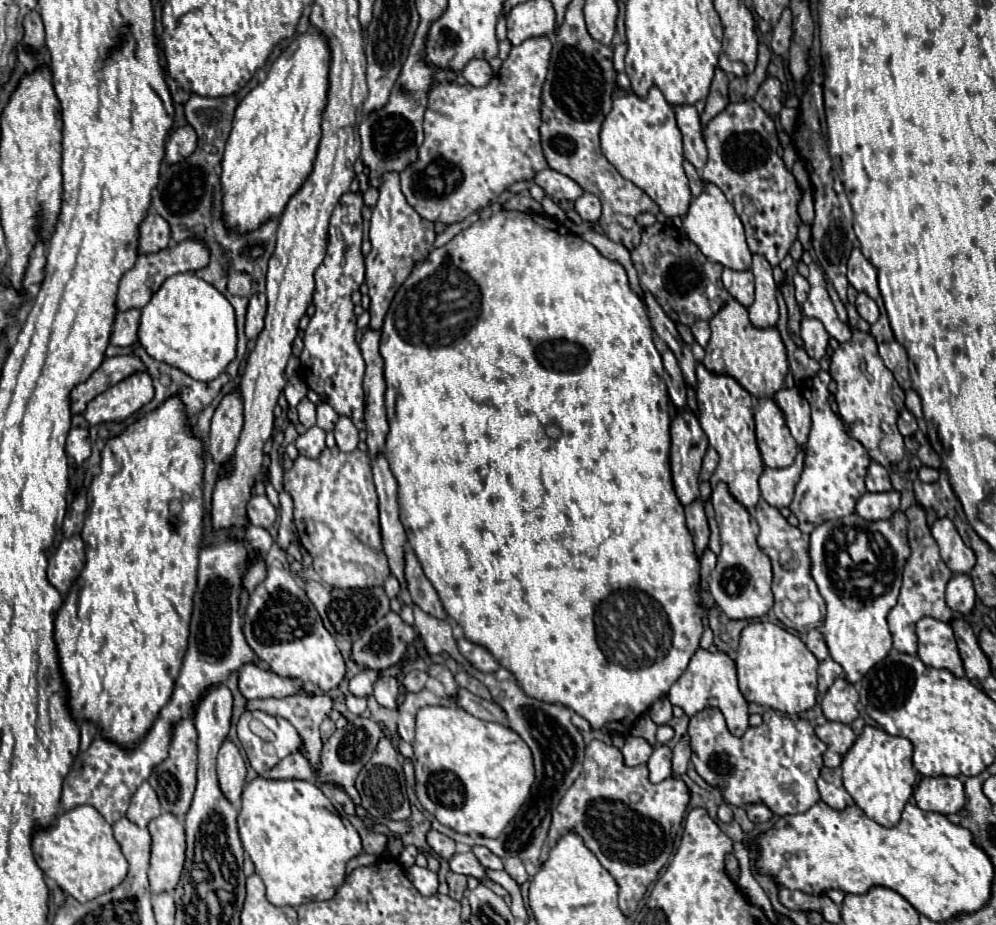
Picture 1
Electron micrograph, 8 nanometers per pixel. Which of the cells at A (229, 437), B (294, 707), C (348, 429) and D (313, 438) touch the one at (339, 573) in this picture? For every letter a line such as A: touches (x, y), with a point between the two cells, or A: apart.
A: apart
B: apart
C: touches (345, 451)
D: touches (313, 458)

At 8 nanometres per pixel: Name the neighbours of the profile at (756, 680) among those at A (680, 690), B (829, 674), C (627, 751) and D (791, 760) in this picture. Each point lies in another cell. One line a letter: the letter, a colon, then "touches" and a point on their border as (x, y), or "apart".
A: touches (737, 682)
B: touches (818, 677)
C: apart
D: touches (783, 712)

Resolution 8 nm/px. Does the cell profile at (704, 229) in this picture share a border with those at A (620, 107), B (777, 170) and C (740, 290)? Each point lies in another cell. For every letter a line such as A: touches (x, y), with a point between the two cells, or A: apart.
A: touches (687, 208)
B: touches (735, 213)
C: touches (736, 270)

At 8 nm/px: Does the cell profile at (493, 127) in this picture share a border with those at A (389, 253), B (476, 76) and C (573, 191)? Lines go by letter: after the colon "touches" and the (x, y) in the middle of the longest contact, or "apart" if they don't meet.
A: touches (409, 203)
B: touches (482, 85)
C: touches (539, 171)

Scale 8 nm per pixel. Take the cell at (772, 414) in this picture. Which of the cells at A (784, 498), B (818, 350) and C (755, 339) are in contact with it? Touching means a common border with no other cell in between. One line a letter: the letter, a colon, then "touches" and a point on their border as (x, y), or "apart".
A: touches (783, 467)
B: apart
C: touches (765, 396)

